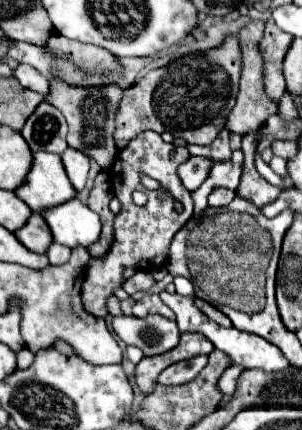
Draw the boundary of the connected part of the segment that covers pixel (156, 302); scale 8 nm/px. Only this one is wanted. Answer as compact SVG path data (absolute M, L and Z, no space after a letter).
M146 294L142 300L138 300L138 302L134 304L132 312L134 312L134 316L138 316L138 318L146 318L148 314L162 314L162 316L174 320L174 312L172 312L166 304L162 304L162 300L160 300L158 294Z

